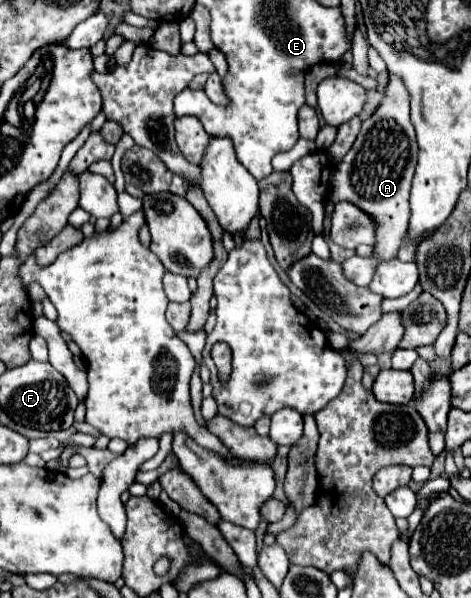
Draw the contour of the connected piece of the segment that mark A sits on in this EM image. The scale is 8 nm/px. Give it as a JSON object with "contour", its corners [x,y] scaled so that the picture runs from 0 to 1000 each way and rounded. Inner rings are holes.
{"contour":[[[828,124],[815,164],[807,167],[794,191],[769,204],[769,217],[752,244],[701,294],[701,334],[709,341],[743,338],[760,344],[773,358],[790,365],[798,378],[798,408],[790,428],[747,428],[743,435],[726,438],[735,465],[752,468],[752,475],[760,478],[781,478],[794,465],[798,445],[807,438],[841,431],[849,418],[849,408],[866,388],[866,324],[883,284],[883,261],[887,241],[879,211],[870,204],[870,157],[858,137],[841,124]]]}

